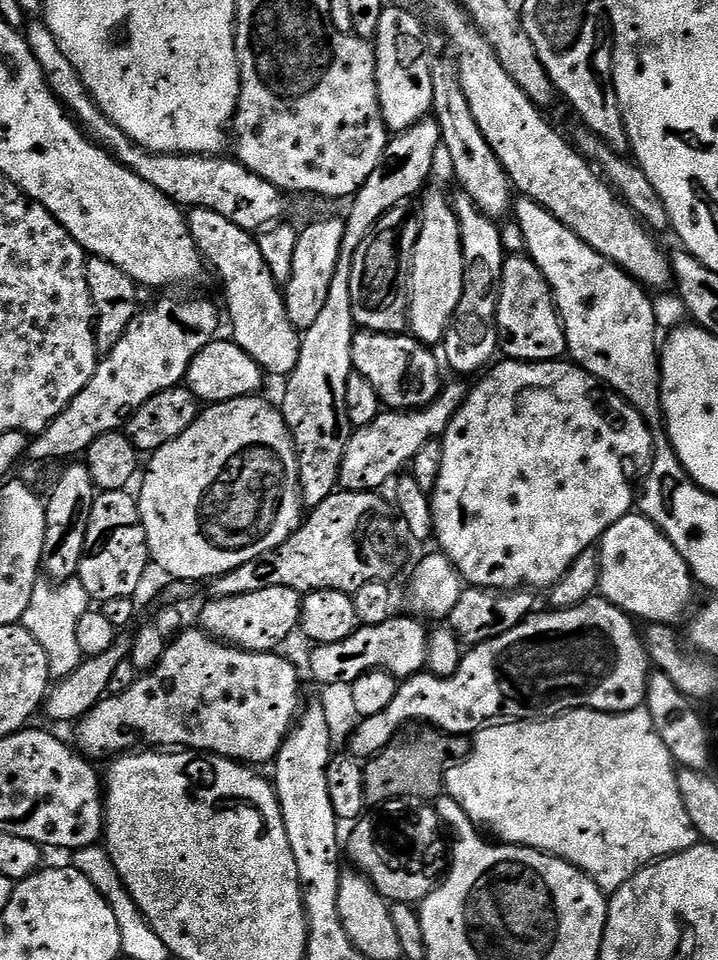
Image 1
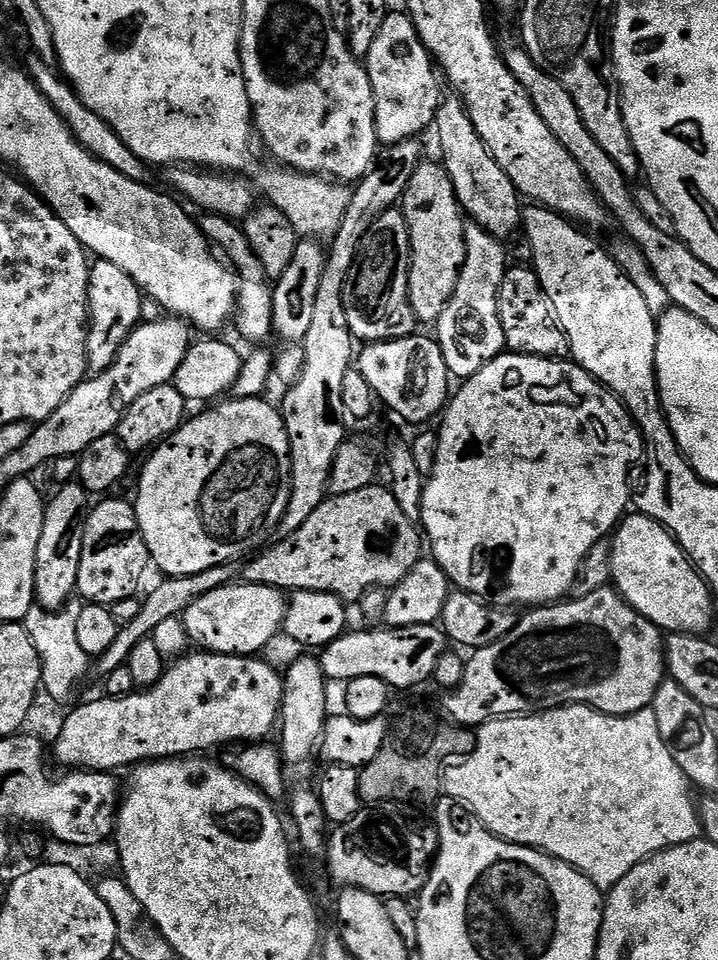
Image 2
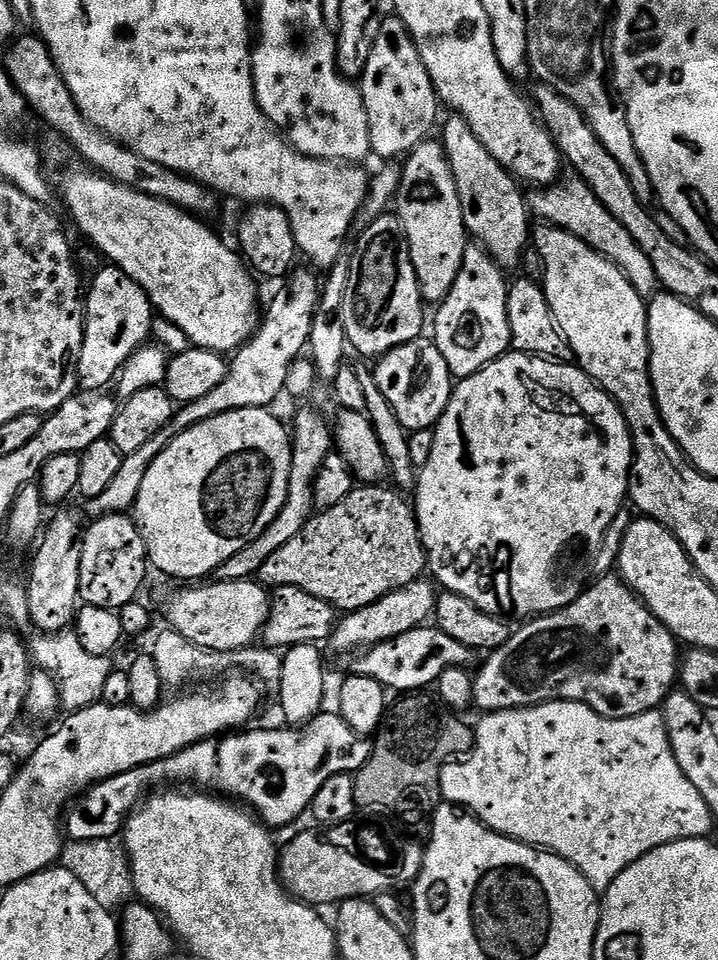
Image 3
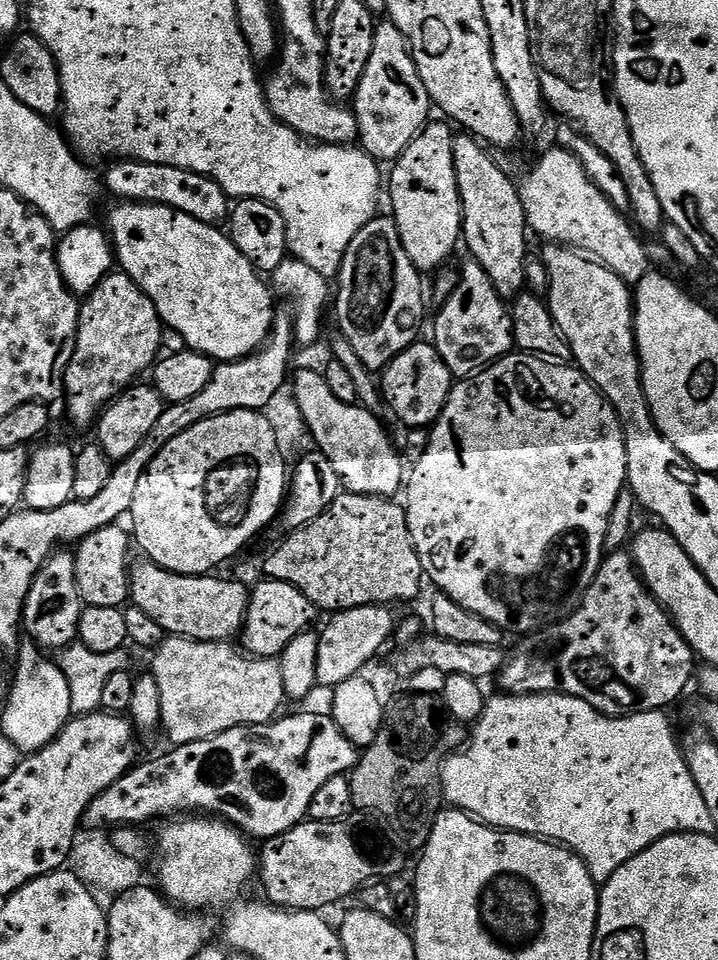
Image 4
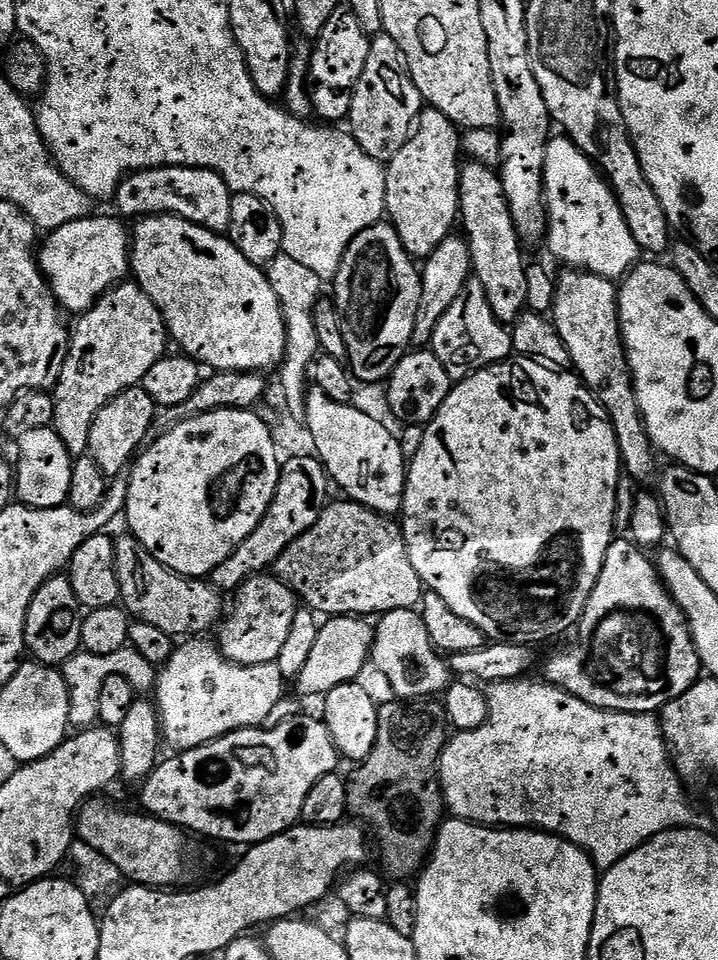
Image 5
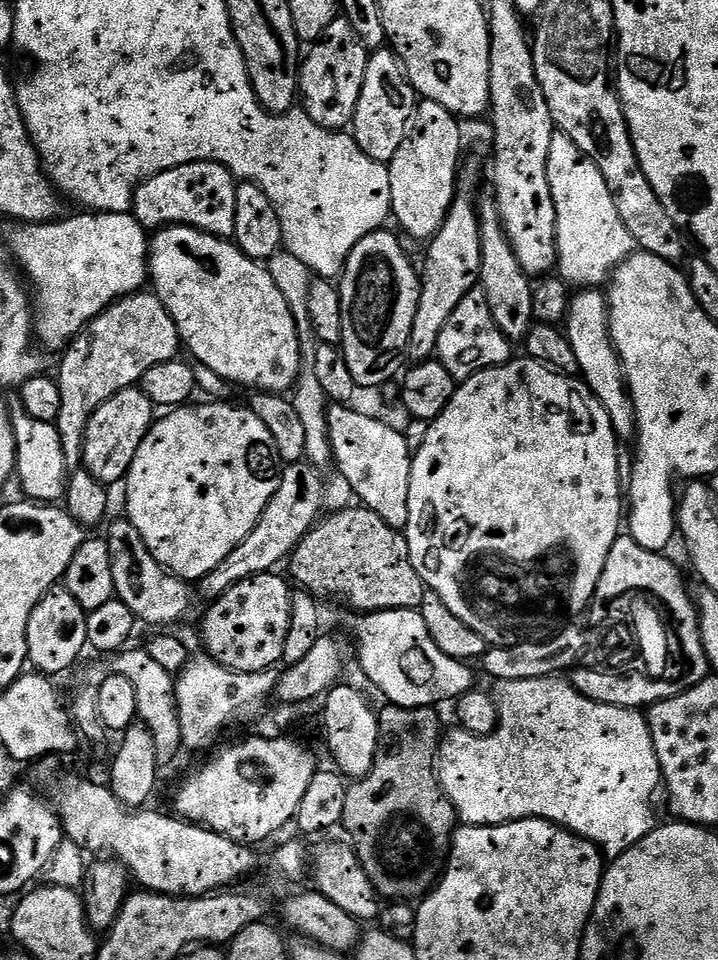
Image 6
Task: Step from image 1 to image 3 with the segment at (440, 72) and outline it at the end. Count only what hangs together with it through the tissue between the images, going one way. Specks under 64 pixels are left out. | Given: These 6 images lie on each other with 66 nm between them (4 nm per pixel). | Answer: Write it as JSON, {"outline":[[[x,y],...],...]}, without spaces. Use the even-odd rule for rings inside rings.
{"outline":[[[449,115],[444,124],[444,153],[450,162],[454,182],[458,186],[458,198],[462,202],[464,228],[475,243],[482,245],[494,258],[499,268],[519,269],[524,249],[530,244],[530,204],[520,193],[521,185],[515,176],[503,168],[482,146],[474,130],[461,116]]]}

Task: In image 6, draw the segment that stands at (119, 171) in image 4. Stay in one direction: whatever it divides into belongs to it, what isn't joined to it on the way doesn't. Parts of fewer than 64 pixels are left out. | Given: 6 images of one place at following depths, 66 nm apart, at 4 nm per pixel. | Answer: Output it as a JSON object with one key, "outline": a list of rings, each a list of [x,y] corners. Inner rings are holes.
{"outline":[[[213,160],[174,166],[149,176],[132,195],[131,215],[145,230],[159,230],[173,224],[197,228],[211,236],[234,237],[234,198],[238,181],[226,166]]]}

